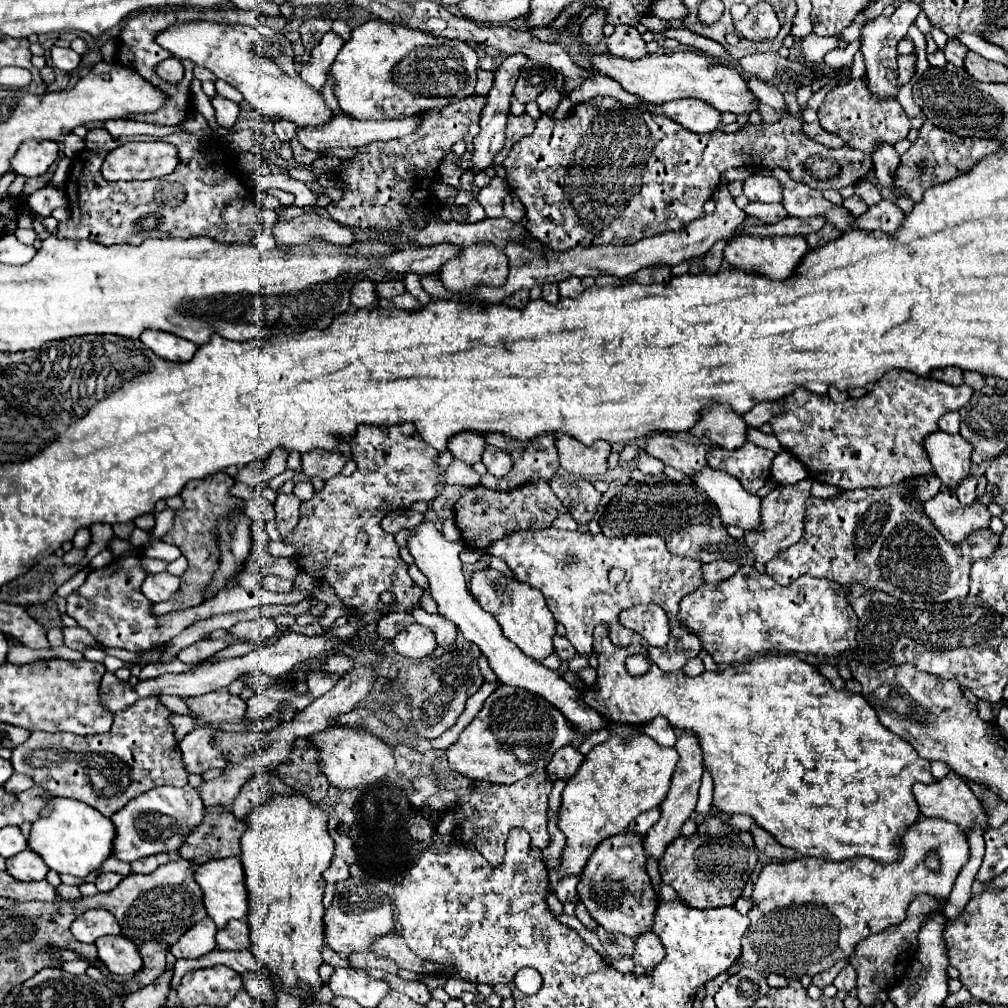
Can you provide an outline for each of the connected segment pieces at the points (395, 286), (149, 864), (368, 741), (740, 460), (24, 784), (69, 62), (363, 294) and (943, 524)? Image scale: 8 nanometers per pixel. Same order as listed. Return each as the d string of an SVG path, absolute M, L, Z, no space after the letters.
M386 282L386 284L378 284L376 286L376 292L378 292L378 296L382 298L382 300L392 300L394 296L398 296L398 294L402 294L406 288L404 288L404 282Z
M154 854L154 856L148 856L144 860L136 860L132 862L132 872L138 872L138 874L152 874L156 868L160 868L162 864L170 862L170 856L168 854Z
M330 726L320 734L312 734L310 738L320 748L322 772L328 776L330 784L334 784L340 790L376 782L376 780L384 778L396 764L394 748L388 746L380 736L376 736L372 732L364 732L362 728Z
M746 442L742 448L736 450L714 448L708 452L706 460L710 468L732 474L750 494L756 494L770 476L770 462L774 460L774 452Z
M12 774L10 780L4 784L4 790L6 792L12 792L12 794L18 794L18 792L24 792L28 788L32 788L32 778L30 776L24 776L24 774Z
M52 48L52 62L56 68L64 70L64 72L70 72L74 70L78 64L80 64L82 56L78 52L74 52L72 48Z
M370 280L358 282L350 292L350 300L352 300L352 306L357 309L373 309L380 306L380 298L376 296L374 284Z
M946 488L938 492L932 500L922 504L924 514L932 520L936 530L952 544L966 540L972 532L984 530L990 526L990 514L984 504L974 502L964 506L956 492Z

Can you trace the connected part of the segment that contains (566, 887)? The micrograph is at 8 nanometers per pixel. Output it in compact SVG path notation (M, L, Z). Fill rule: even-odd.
M566 876L562 878L556 888L554 888L554 894L556 898L566 904L566 902L574 902L576 900L576 884L578 884L578 876Z

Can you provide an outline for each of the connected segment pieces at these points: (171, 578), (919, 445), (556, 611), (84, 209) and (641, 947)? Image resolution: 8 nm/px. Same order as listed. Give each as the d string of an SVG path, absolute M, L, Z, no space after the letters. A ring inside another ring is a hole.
M160 572L160 574L148 574L144 584L142 584L142 594L150 600L150 602L164 602L168 600L172 594L176 594L180 588L180 576L168 574L168 572Z
M894 368L876 382L872 392L842 404L832 402L826 394L816 396L798 388L788 400L776 400L788 412L770 420L770 426L782 448L808 468L812 480L844 490L884 488L914 476L934 474L924 452L924 438L938 430L938 420L946 412L962 408L970 396L972 388L966 384L950 386Z
M524 530L498 540L488 548L488 554L502 558L514 572L516 580L534 586L544 594L548 608L552 610L554 618L564 624L564 628L568 630L566 638L572 642L580 656L592 654L592 630L596 624L604 622L610 626L612 644L622 648L628 648L628 644L642 644L648 658L656 662L656 666L664 672L680 670L702 650L696 632L690 632L692 628L684 628L678 618L680 600L686 594L698 590L700 584L704 584L702 562L670 554L660 536L630 534L622 538L608 538L604 534L584 534L578 530ZM636 604L658 604L668 612L672 634L666 646L648 646L632 630L618 624L618 614L624 608Z
M92 128L86 134L86 148L74 158L70 178L66 182L68 208L72 212L68 224L58 224L58 238L62 240L92 240L104 246L114 244L142 244L148 238L192 238L192 236L212 236L220 242L250 242L256 238L264 224L258 218L258 206L252 202L246 186L238 174L238 154L226 152L218 138L194 136L188 132L176 132L162 138L178 148L178 166L172 174L162 178L152 178L146 182L108 182L104 180L100 166L104 156L127 142L149 141L147 135L119 137L114 140L104 128Z
M646 932L644 936L640 936L640 940L634 942L636 950L634 950L634 964L652 970L656 968L656 964L660 964L660 960L664 958L664 944L660 942L660 938L654 932Z

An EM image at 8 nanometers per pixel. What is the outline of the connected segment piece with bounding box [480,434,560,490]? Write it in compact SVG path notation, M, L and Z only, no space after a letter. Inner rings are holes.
M488 434L484 436L488 444L494 444L502 450L506 450L514 462L512 474L508 476L482 476L482 486L490 490L514 490L520 488L522 484L536 480L536 478L546 478L550 480L556 470L558 470L558 454L554 446L554 436L538 436L528 442ZM514 468L520 468L520 472L514 472Z

